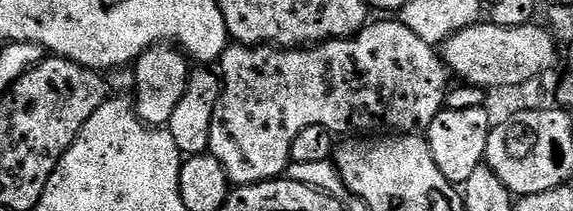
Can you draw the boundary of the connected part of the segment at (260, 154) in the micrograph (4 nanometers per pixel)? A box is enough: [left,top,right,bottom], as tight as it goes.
[209,21,452,187]

